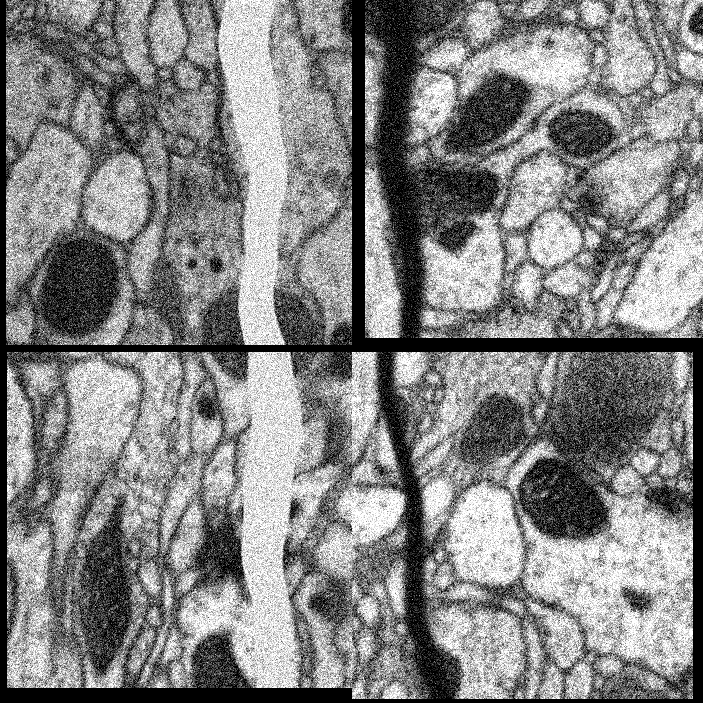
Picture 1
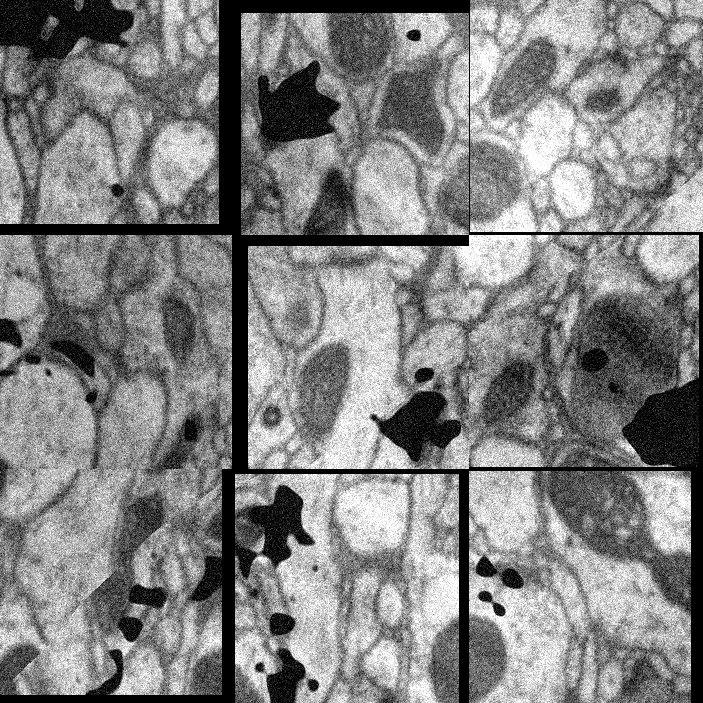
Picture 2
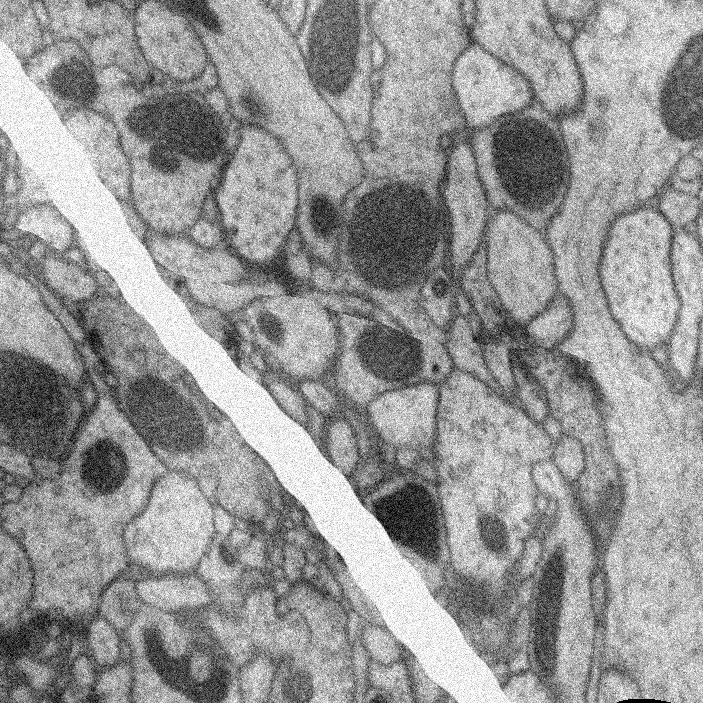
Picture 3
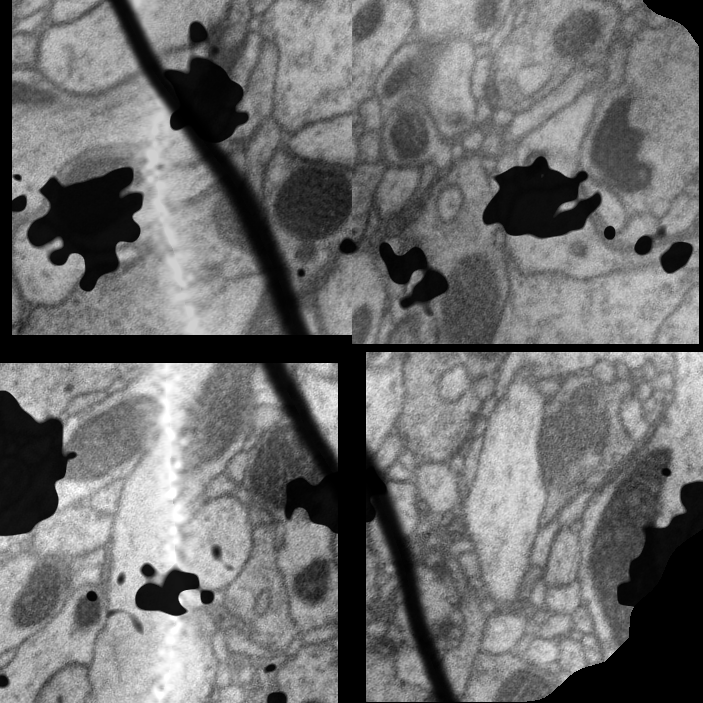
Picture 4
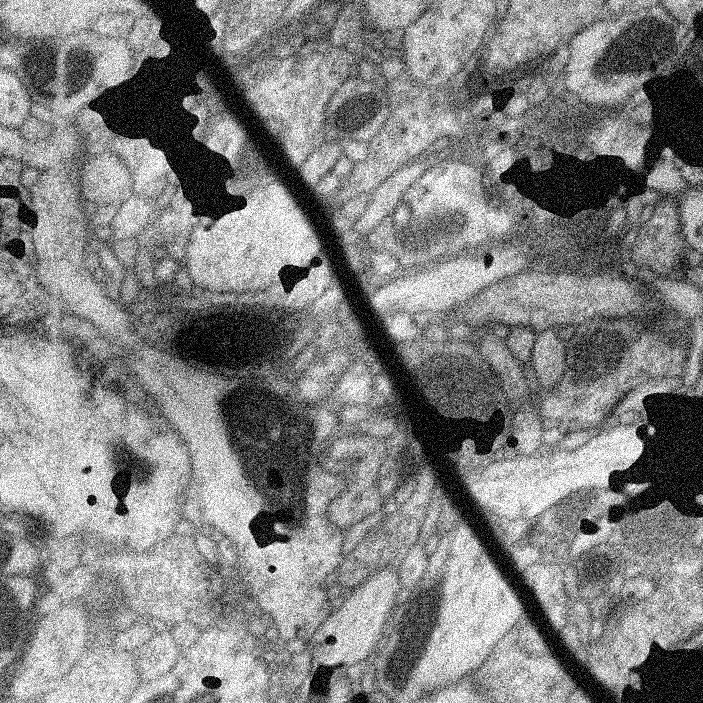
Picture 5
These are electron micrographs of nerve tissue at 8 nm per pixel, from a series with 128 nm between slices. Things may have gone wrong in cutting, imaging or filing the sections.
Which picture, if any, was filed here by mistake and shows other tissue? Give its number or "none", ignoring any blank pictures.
5

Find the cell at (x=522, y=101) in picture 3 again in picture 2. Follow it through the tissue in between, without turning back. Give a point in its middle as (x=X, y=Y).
(x=182, y=151)

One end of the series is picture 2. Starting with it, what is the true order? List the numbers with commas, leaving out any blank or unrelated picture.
2, 1, 3, 4

